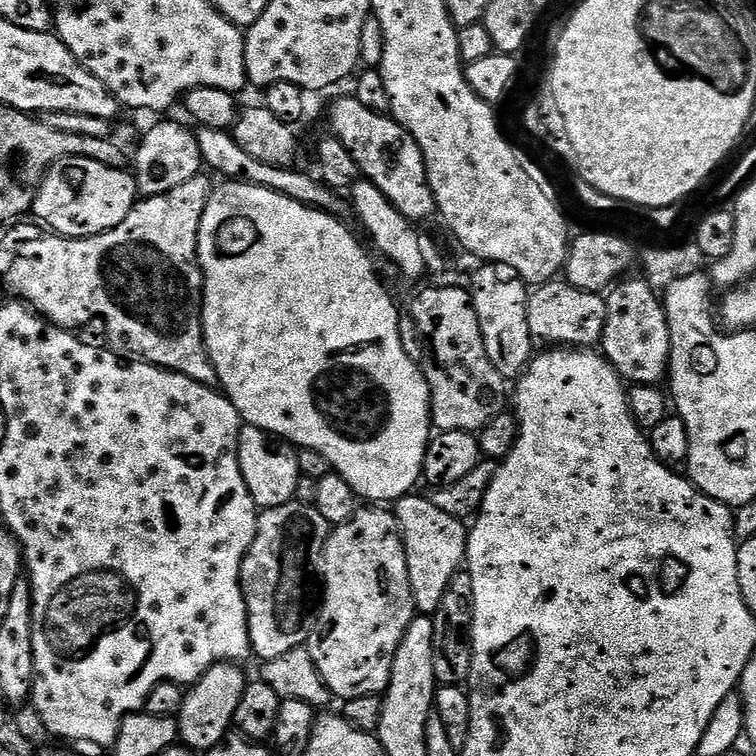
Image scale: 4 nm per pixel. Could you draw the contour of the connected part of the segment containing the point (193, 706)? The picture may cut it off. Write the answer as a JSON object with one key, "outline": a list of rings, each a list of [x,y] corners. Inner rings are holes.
{"outline":[[[225,662],[215,664],[206,670],[204,676],[197,678],[184,693],[182,710],[178,717],[179,739],[183,747],[191,748],[193,753],[206,754],[214,746],[221,744],[233,727],[235,711],[242,700],[246,677],[239,663]]]}

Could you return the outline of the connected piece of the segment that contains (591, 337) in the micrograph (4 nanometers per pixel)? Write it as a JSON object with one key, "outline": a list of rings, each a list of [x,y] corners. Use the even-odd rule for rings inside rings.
{"outline":[[[557,278],[546,284],[537,284],[529,291],[526,306],[526,322],[530,322],[530,334],[533,341],[544,343],[544,346],[561,348],[595,349],[601,343],[606,329],[607,299],[601,293],[578,290],[578,286],[568,283],[567,279]]]}

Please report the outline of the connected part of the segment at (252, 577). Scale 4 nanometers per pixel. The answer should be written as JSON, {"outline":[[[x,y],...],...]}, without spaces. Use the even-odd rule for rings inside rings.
{"outline":[[[293,502],[283,504],[277,508],[265,508],[259,513],[256,521],[256,537],[252,539],[252,544],[248,547],[248,552],[244,556],[244,561],[240,567],[240,585],[242,586],[242,594],[246,602],[246,610],[248,611],[248,629],[250,630],[250,642],[252,643],[253,653],[258,657],[261,656],[261,661],[267,662],[274,658],[280,657],[281,654],[287,654],[288,651],[295,648],[303,648],[309,643],[310,637],[316,631],[316,620],[320,616],[320,605],[322,603],[322,592],[318,587],[318,572],[308,565],[308,560],[319,561],[324,554],[324,546],[328,542],[330,535],[330,525],[326,522],[326,518],[322,518],[322,514],[318,514],[318,510],[311,504],[302,504]]]}

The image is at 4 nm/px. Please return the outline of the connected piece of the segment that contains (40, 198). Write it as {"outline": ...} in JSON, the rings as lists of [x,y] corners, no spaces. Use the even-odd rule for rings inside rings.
{"outline":[[[68,156],[53,164],[40,183],[32,212],[35,219],[55,235],[81,240],[118,226],[137,202],[136,177],[131,171],[111,168],[89,156]]]}

